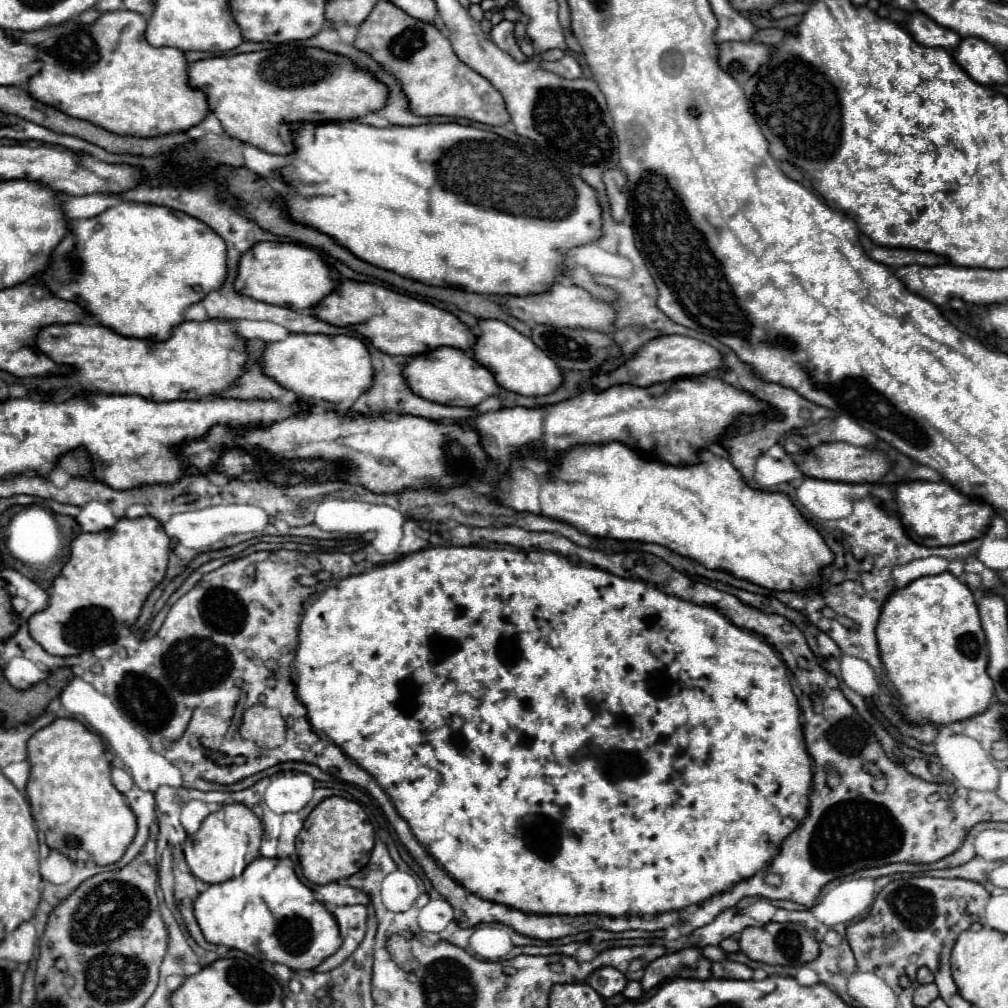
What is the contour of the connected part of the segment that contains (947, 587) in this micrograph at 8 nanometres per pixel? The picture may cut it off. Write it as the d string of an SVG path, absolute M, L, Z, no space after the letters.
M940 573L940 575L930 575L930 577L920 577L916 581L912 581L912 585L906 585L904 589L900 589L900 593L892 593L884 607L882 607L882 613L880 613L880 621L878 621L878 627L876 627L876 635L878 635L878 647L880 647L880 659L884 663L884 669L886 669L886 677L890 679L894 691L898 693L898 709L902 711L902 719L906 723L934 723L934 725L944 725L944 723L956 723L956 721L962 721L962 719L970 719L974 715L980 715L984 713L990 703L992 703L992 697L994 697L994 685L992 685L992 679L988 677L986 669L988 669L988 643L986 643L986 635L982 631L982 625L980 625L980 615L978 613L978 607L974 603L974 595L972 591L968 589L966 583L962 583L960 579L956 579L952 573Z

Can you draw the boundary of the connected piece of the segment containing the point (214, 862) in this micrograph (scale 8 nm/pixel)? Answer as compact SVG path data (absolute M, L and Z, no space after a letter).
M242 803L222 805L216 813L210 813L198 833L192 833L182 843L186 863L190 871L204 883L222 883L238 877L246 865L260 857L260 841L262 841L262 823L260 819Z

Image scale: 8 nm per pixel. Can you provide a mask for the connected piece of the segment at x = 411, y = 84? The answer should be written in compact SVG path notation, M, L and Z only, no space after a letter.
M390 1L376 3L372 13L360 25L358 37L352 45L368 53L386 69L386 73L400 81L408 99L408 109L416 115L464 117L486 125L506 125L510 121L500 93L456 57L448 37L434 25L408 17L408 13Z

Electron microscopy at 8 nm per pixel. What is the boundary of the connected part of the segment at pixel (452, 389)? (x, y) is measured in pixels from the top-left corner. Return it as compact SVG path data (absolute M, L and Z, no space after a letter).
M438 347L434 351L426 351L422 355L412 357L412 361L406 363L403 369L403 376L408 387L416 395L420 395L428 401L440 403L440 405L476 407L482 399L498 393L498 385L496 385L492 373L488 373L488 369L478 365L464 351L454 349L454 347Z

